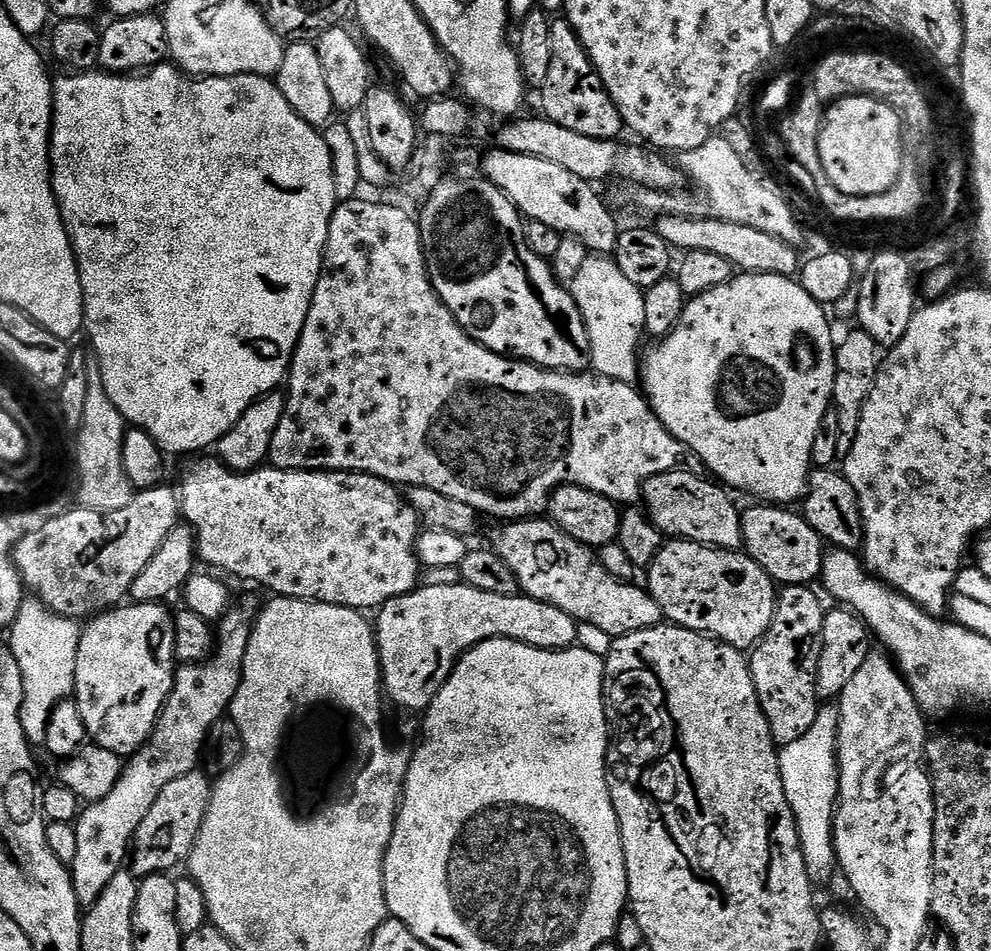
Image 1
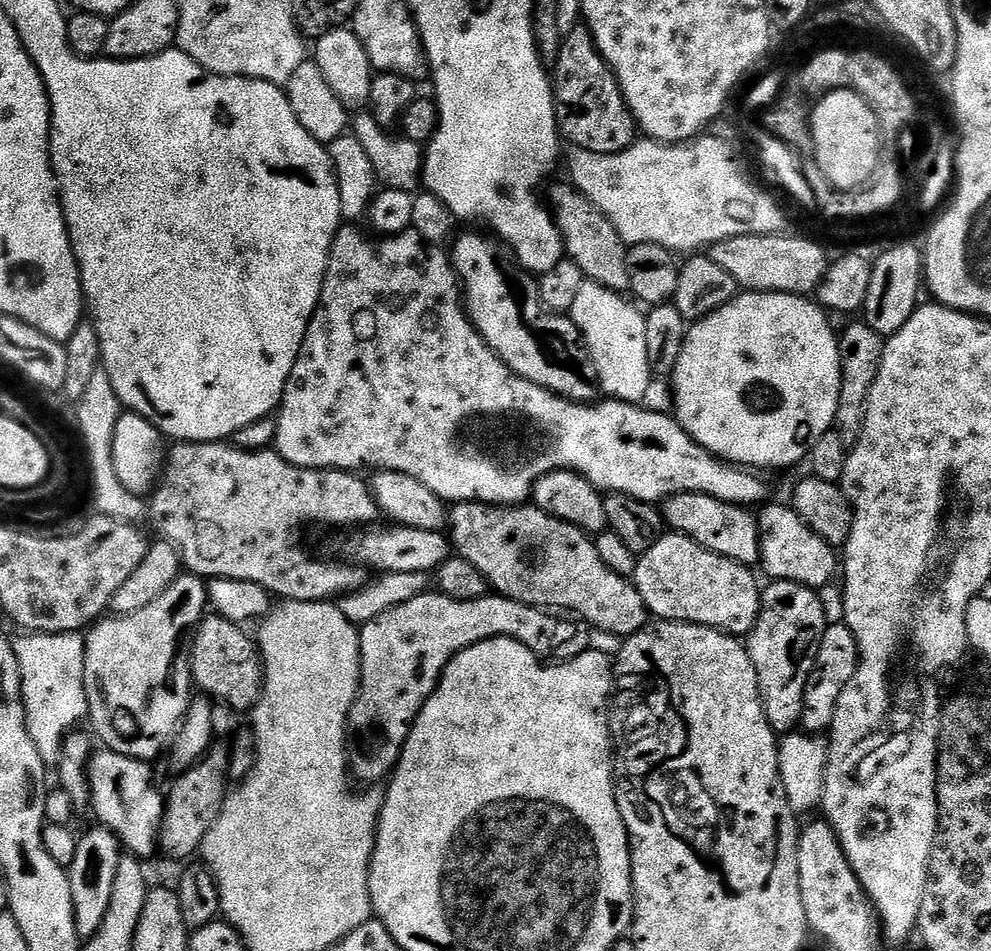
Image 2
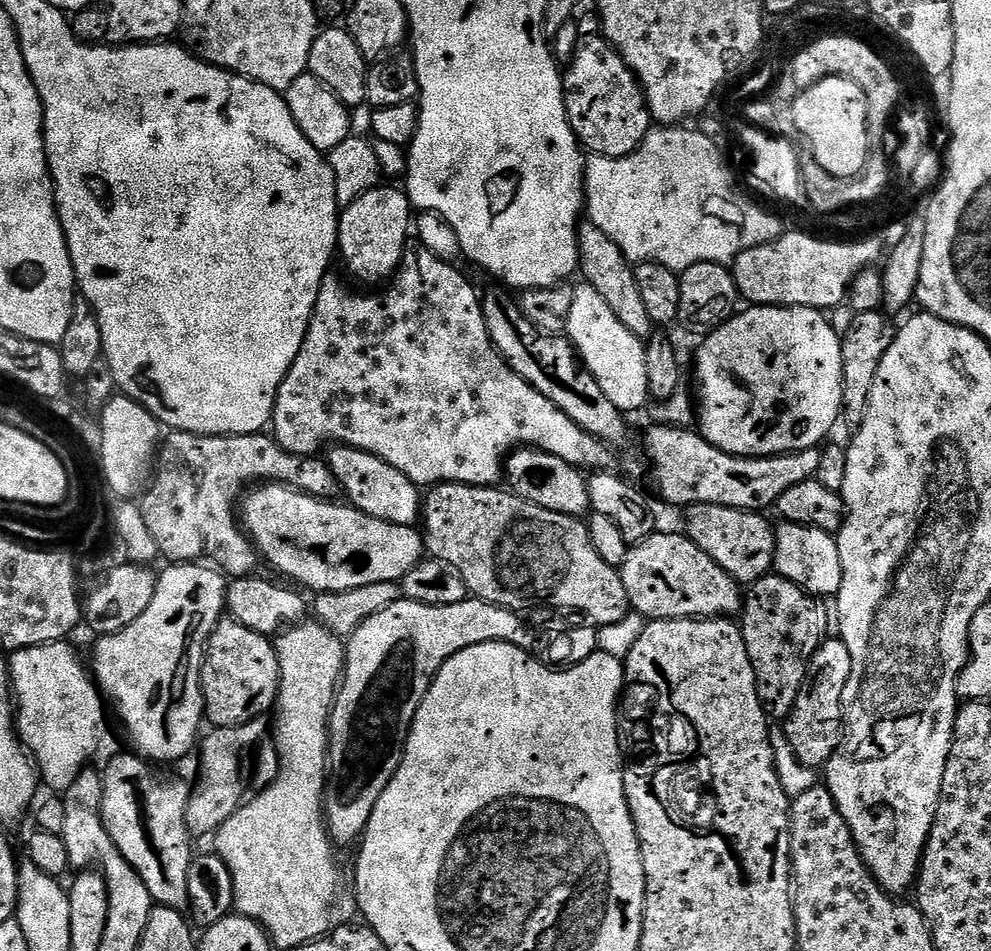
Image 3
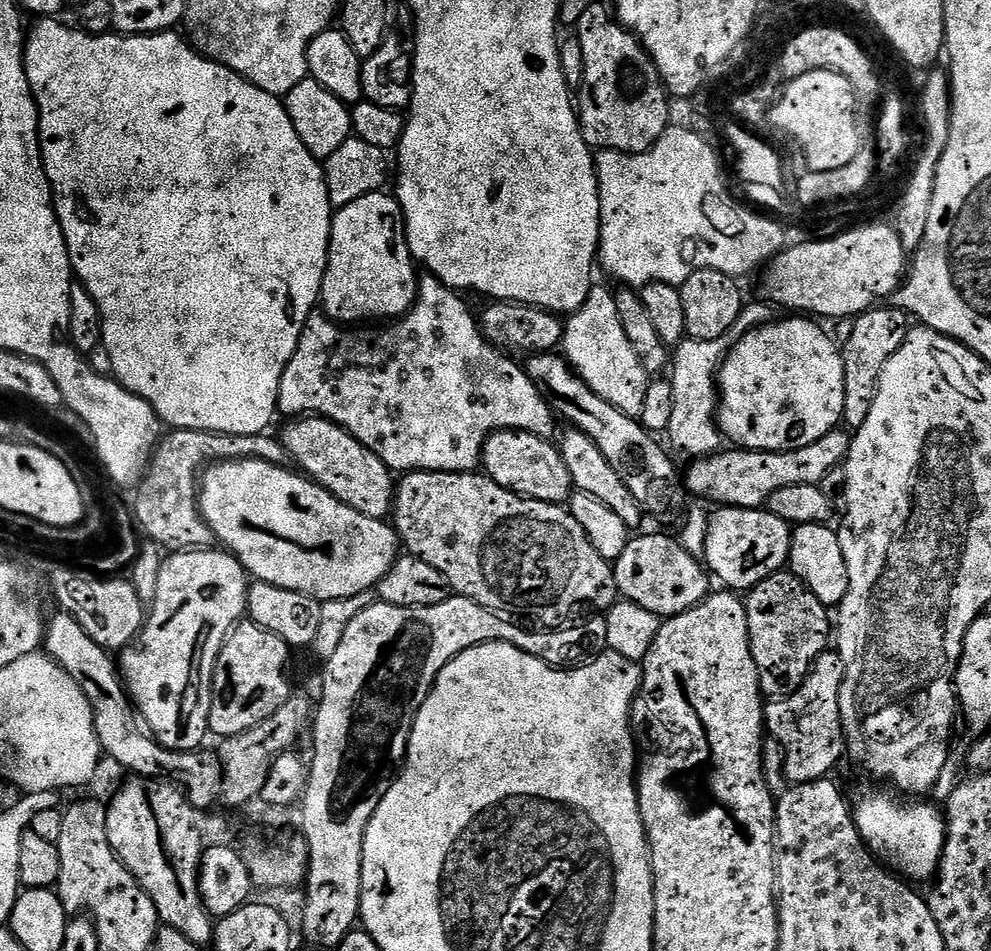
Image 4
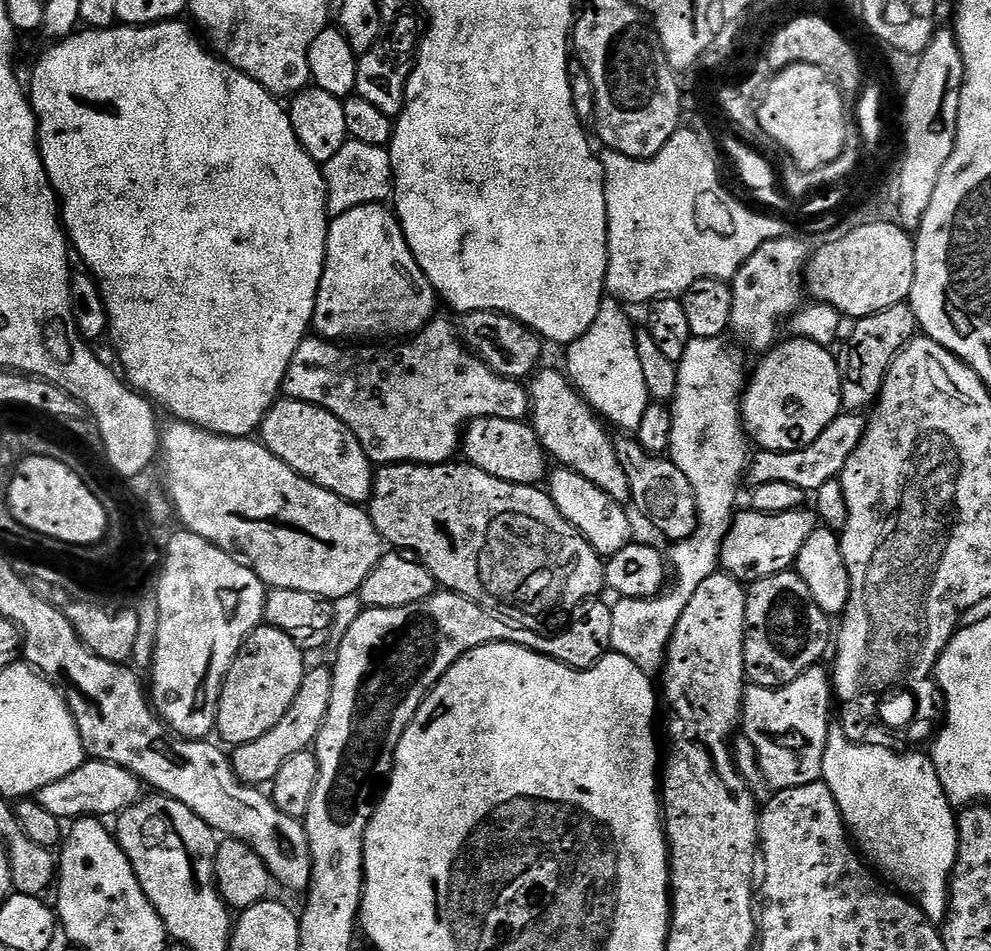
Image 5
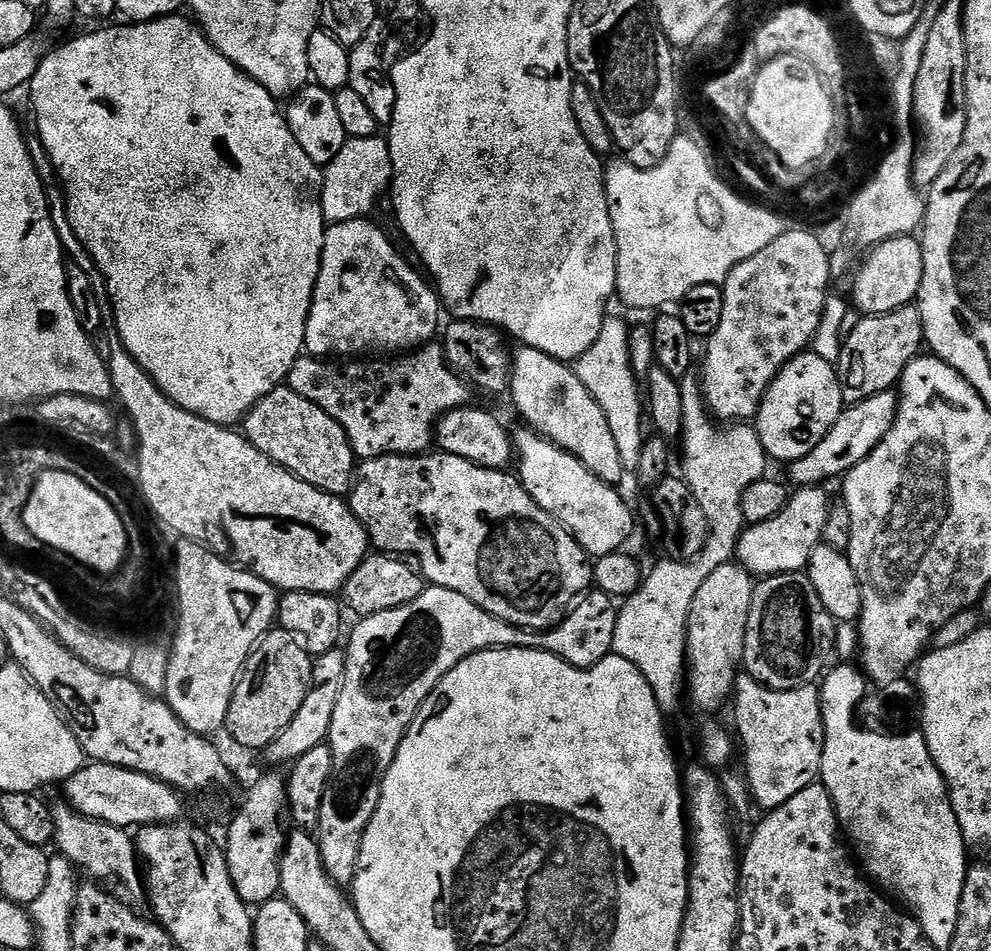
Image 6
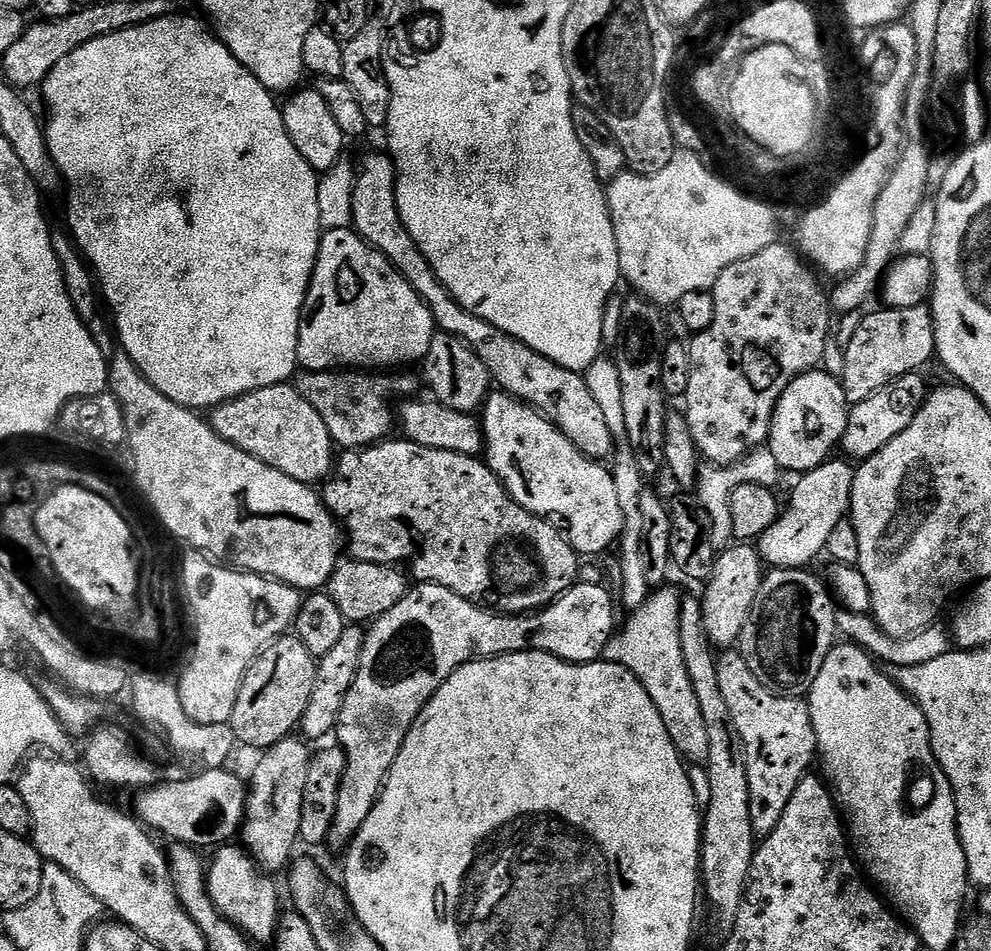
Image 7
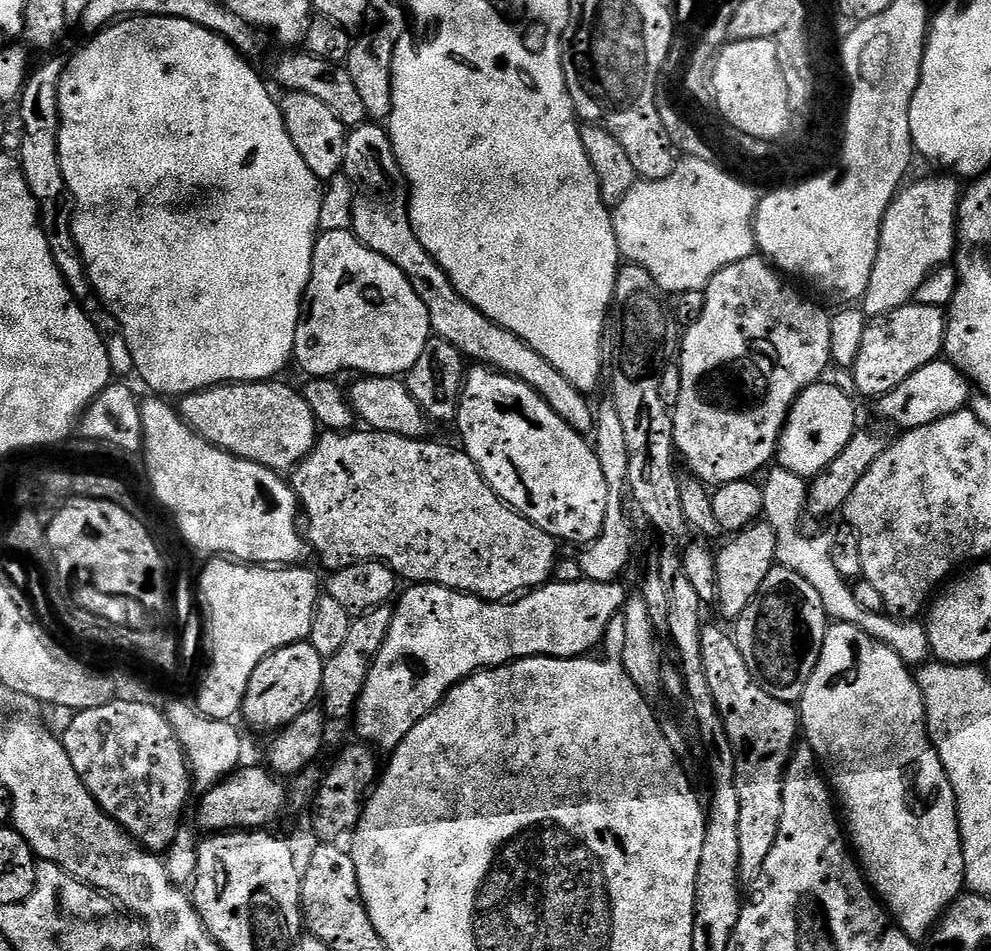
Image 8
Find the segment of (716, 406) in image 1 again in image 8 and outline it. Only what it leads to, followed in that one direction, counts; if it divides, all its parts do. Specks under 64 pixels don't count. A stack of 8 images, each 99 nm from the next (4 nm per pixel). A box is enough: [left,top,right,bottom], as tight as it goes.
[779,383,858,478]

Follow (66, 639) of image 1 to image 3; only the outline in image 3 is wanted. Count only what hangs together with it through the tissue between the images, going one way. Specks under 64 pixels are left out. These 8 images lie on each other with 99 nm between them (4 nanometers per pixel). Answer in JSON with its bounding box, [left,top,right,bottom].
[10,640,105,790]

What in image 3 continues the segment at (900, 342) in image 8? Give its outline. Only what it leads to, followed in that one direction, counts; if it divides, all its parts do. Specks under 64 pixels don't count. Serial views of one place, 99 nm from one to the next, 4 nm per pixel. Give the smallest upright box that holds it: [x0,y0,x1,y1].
[830,311,897,449]

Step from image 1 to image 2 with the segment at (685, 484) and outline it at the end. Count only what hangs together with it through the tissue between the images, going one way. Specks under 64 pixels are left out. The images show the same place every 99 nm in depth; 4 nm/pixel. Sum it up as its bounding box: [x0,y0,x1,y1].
[662,492,760,565]

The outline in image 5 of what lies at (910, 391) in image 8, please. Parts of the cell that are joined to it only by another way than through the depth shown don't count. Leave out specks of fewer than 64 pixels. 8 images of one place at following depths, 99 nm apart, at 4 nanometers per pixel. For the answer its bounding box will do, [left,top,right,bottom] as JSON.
[746,412,864,494]

